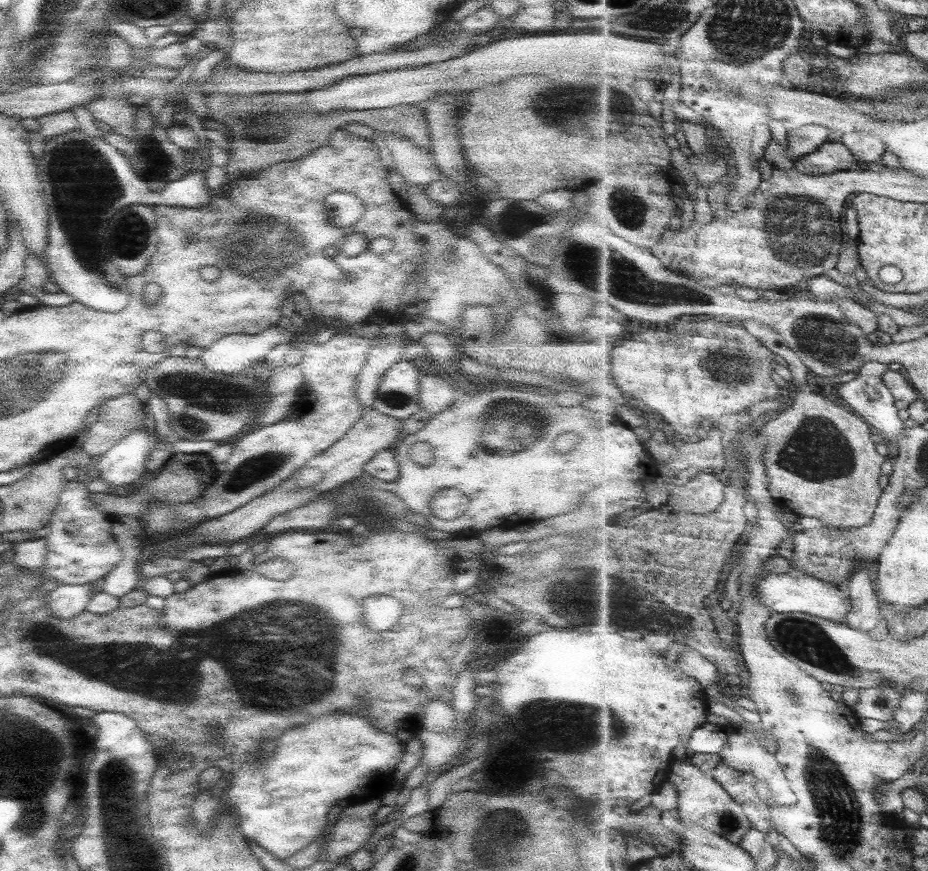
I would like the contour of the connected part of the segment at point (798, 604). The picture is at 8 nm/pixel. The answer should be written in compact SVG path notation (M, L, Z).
M798 569L788 574L772 573L761 578L757 584L757 595L775 613L806 613L840 623L844 623L844 619L853 609L853 600L848 591Z

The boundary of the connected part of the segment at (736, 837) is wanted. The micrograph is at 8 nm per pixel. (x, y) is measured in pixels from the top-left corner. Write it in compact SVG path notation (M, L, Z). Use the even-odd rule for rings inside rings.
M675 760L670 772L670 780L680 791L681 808L679 818L682 826L693 827L700 825L706 830L721 834L734 844L742 844L747 834L753 829L753 824L748 820L744 807L720 784L713 781L712 774L700 771L696 765L687 764L684 760Z

